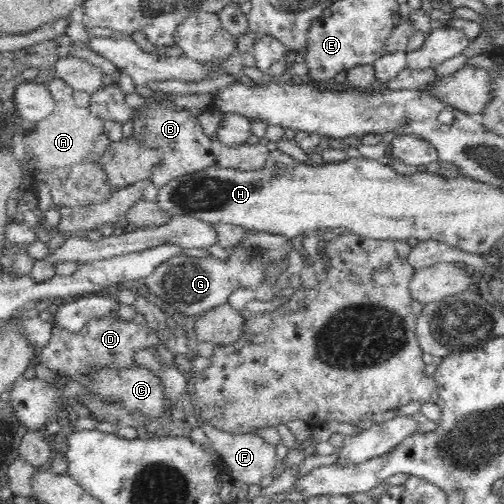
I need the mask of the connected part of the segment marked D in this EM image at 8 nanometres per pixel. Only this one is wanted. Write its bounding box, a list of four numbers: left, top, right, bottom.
[37,318,159,375]

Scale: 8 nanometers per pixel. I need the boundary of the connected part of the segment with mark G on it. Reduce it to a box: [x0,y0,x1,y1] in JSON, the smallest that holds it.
[144,231,294,317]

